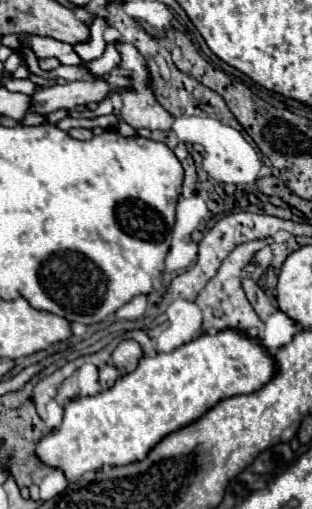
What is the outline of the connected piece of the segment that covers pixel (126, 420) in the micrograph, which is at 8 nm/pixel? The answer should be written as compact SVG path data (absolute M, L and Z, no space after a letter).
M232 329L220 331L218 335L204 333L172 353L156 353L152 357L144 355L136 371L124 375L106 391L100 391L92 397L70 399L64 405L62 425L38 441L36 455L44 465L60 469L70 483L74 483L86 471L98 471L100 465L128 465L142 461L166 435L194 423L226 397L246 395L260 389L266 385L266 381L270 381L270 377L274 377L274 359L258 339L242 337Z

